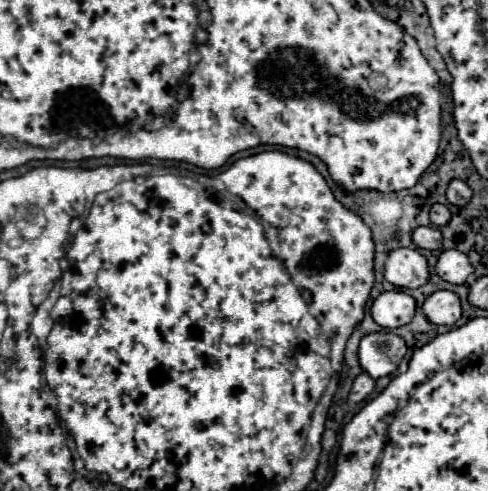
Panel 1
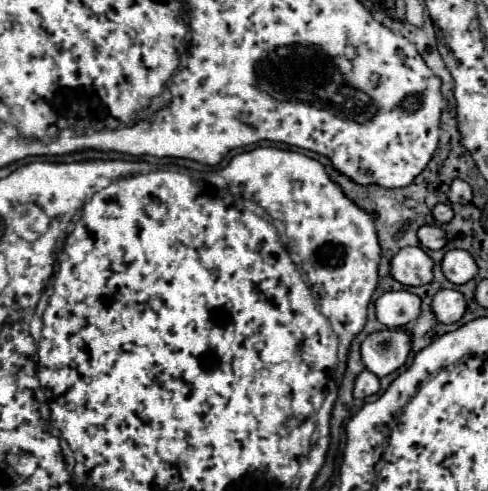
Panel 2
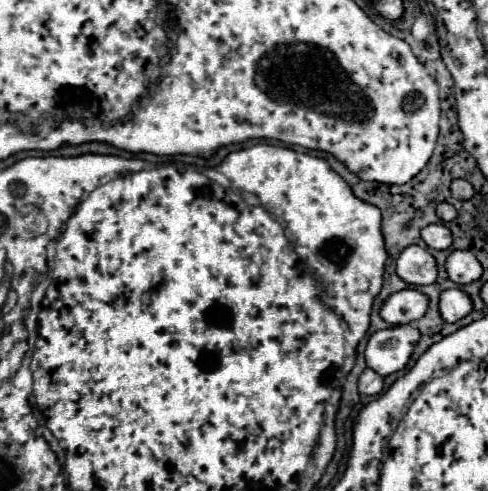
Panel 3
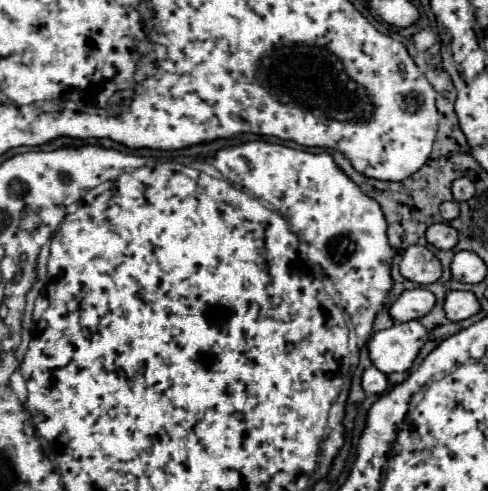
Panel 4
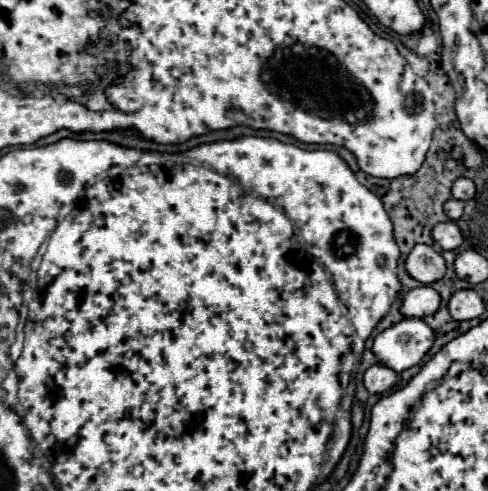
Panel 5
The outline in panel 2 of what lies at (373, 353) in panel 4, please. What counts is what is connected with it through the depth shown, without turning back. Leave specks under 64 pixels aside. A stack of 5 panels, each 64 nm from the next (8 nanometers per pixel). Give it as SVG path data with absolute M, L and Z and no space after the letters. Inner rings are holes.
M382 330L366 336L360 352L366 370L382 378L404 366L410 352L410 340L406 332Z

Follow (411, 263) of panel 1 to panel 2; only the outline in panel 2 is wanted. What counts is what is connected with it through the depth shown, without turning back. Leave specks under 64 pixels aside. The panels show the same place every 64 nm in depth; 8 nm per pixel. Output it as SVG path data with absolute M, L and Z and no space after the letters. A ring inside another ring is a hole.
M402 248L390 262L390 276L404 286L422 286L432 280L432 260L422 248Z

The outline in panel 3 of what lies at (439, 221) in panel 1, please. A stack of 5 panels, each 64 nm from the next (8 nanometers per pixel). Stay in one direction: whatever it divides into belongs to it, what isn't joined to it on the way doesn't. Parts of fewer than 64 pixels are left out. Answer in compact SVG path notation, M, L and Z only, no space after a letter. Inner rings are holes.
M442 202L442 204L438 204L438 208L436 208L436 214L438 214L438 218L440 218L440 220L444 220L444 222L450 222L450 220L454 220L454 218L456 218L456 208L454 208L452 204L446 204L446 202Z

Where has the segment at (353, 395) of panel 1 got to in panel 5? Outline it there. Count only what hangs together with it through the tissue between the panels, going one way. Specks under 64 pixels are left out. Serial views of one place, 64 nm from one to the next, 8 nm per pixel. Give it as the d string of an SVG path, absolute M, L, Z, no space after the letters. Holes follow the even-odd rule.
M382 364L370 366L364 374L364 386L368 392L382 394L382 392L390 390L396 382L398 382L398 374L392 372L390 368L384 368Z

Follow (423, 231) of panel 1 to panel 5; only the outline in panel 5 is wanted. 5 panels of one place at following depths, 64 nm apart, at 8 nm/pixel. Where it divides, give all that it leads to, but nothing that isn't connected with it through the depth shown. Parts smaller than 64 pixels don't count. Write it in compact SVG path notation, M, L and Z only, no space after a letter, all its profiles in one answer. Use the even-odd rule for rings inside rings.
M442 222L432 228L432 238L442 250L456 250L462 244L462 232L454 222Z

